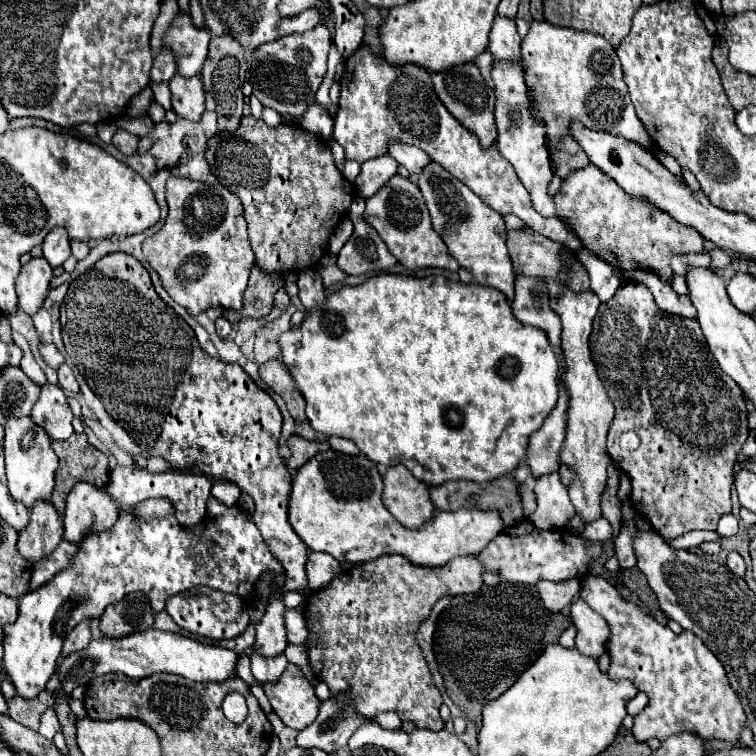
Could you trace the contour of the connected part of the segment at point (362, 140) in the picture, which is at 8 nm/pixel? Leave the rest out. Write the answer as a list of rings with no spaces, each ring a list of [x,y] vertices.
[[[362,45],[352,57],[346,59],[346,73],[340,81],[340,87],[340,109],[334,123],[334,139],[344,147],[346,159],[364,163],[366,159],[382,156],[386,153],[388,139],[400,139],[404,143],[416,145],[466,187],[470,187],[496,213],[514,213],[544,237],[574,251],[582,249],[576,233],[572,233],[572,229],[568,229],[560,219],[540,217],[540,213],[532,209],[528,191],[518,181],[512,165],[498,153],[498,149],[492,145],[484,151],[478,139],[460,123],[456,123],[456,119],[446,111],[434,93],[428,71],[416,65],[394,67],[382,59],[376,59],[370,49]]]

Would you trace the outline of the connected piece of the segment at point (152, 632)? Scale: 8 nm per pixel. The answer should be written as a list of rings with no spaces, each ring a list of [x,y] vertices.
[[[148,629],[144,633],[132,633],[128,637],[102,637],[96,641],[90,641],[86,649],[80,653],[72,653],[72,657],[66,657],[60,661],[56,675],[62,679],[64,691],[70,695],[76,685],[88,685],[94,675],[106,675],[112,671],[120,671],[134,681],[140,681],[144,677],[156,675],[156,673],[176,673],[182,677],[188,677],[192,681],[224,681],[234,675],[238,655],[230,649],[200,643],[196,639],[184,637],[180,633],[172,631],[160,631],[160,629]]]

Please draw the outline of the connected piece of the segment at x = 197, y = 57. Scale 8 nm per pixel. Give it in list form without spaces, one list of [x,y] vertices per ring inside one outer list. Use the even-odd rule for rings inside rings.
[[[178,15],[162,39],[162,47],[170,47],[178,61],[178,71],[184,77],[200,73],[208,57],[210,33],[196,29],[188,15]]]

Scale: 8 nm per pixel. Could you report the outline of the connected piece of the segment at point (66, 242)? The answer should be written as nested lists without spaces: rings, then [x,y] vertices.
[[[64,227],[52,229],[46,235],[42,249],[44,249],[44,257],[48,259],[48,263],[52,267],[60,267],[70,257],[70,237],[64,231]]]

